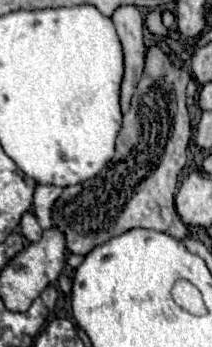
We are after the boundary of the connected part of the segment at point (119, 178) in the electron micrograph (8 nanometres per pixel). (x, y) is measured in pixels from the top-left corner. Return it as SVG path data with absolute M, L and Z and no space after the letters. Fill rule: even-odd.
M158 44L146 50L144 76L132 96L130 110L124 114L116 154L102 172L82 184L70 186L56 200L52 222L66 234L68 250L86 256L92 248L120 236L132 228L150 228L170 234L176 240L190 236L188 226L174 212L174 190L178 172L186 164L190 142L190 118L186 108L186 84L190 72L174 64Z

